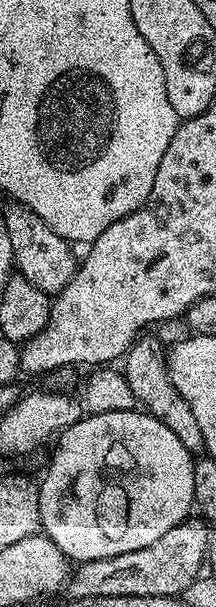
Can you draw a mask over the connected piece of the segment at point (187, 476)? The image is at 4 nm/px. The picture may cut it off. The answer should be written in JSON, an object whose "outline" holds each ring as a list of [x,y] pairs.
{"outline":[[[143,410],[103,412],[93,416],[84,416],[78,422],[74,422],[74,426],[65,428],[63,432],[59,433],[55,444],[56,449],[53,450],[52,461],[49,462],[48,469],[44,472],[44,480],[39,481],[38,510],[43,535],[48,536],[50,542],[54,542],[54,546],[58,546],[58,550],[62,550],[62,554],[67,556],[69,561],[105,560],[114,558],[118,554],[130,554],[130,550],[142,550],[142,546],[154,546],[154,542],[158,542],[158,538],[162,538],[162,534],[166,534],[166,530],[174,530],[174,526],[178,526],[178,522],[189,519],[194,508],[193,500],[195,498],[194,456],[193,453],[186,450],[186,446],[182,446],[182,442],[178,442],[178,437],[172,431],[166,430],[166,426],[162,426],[162,422],[158,422],[158,418],[148,415]]]}

